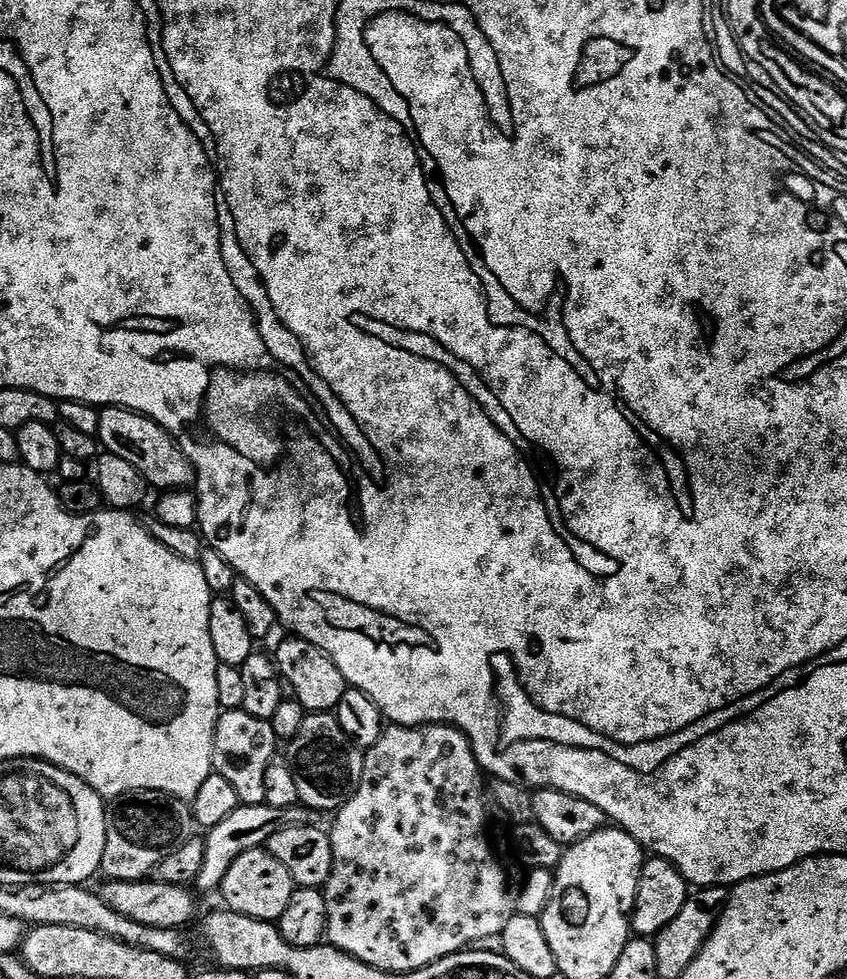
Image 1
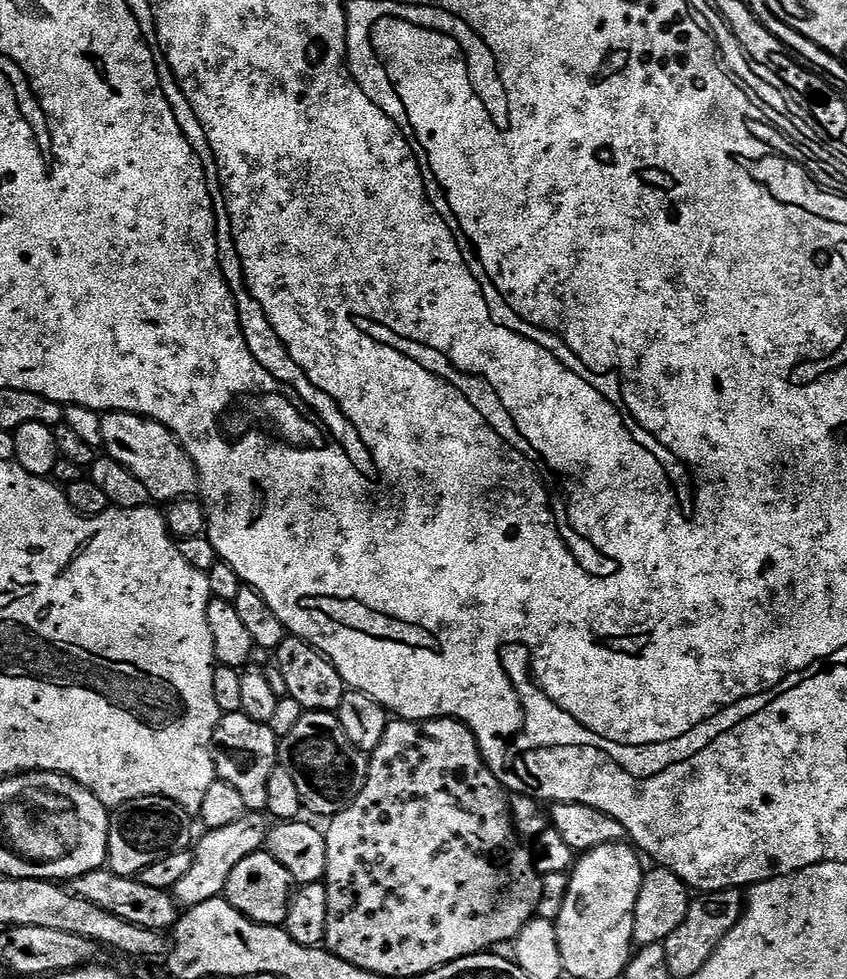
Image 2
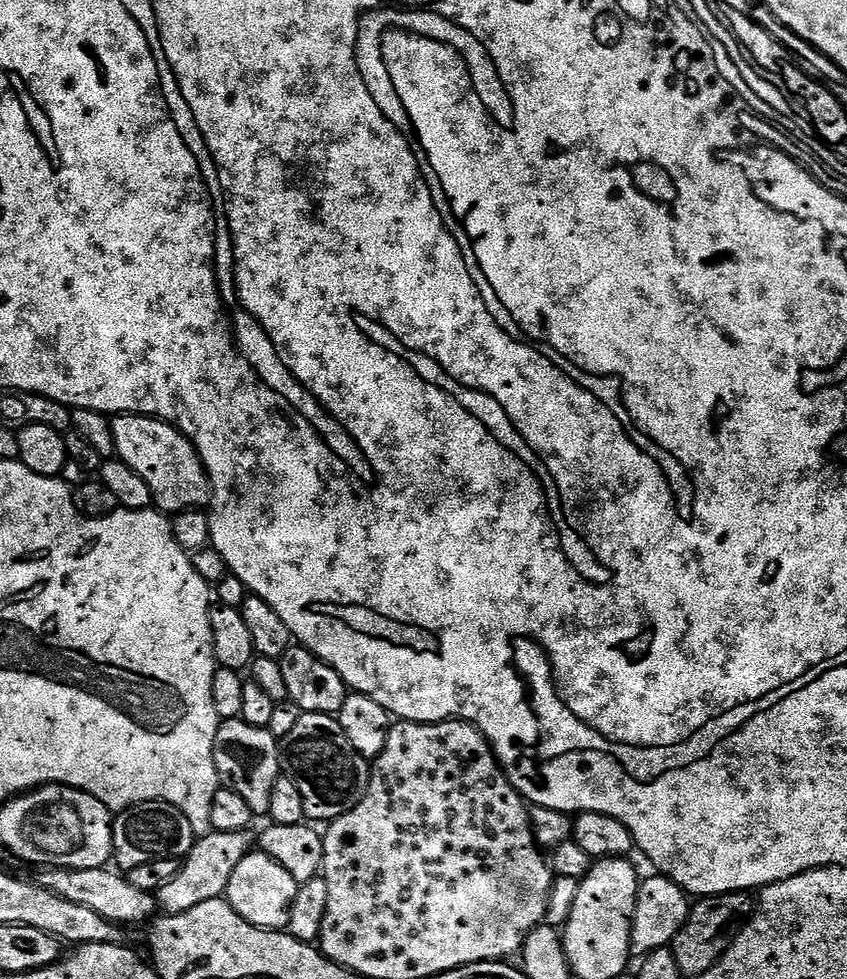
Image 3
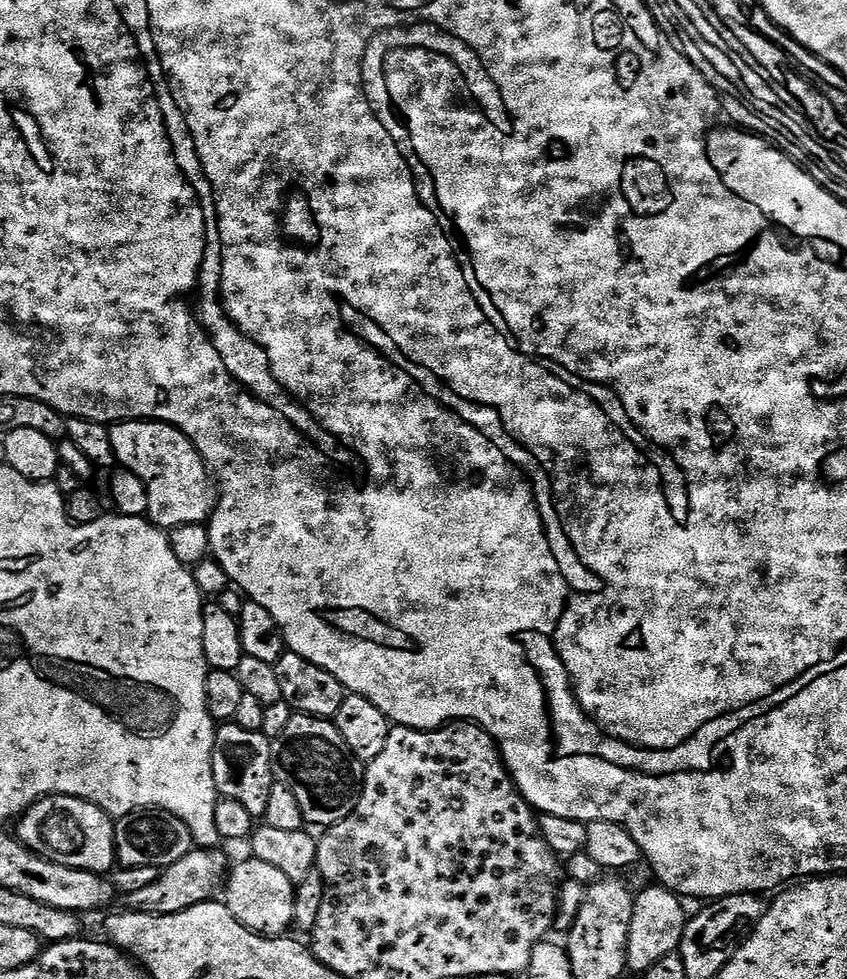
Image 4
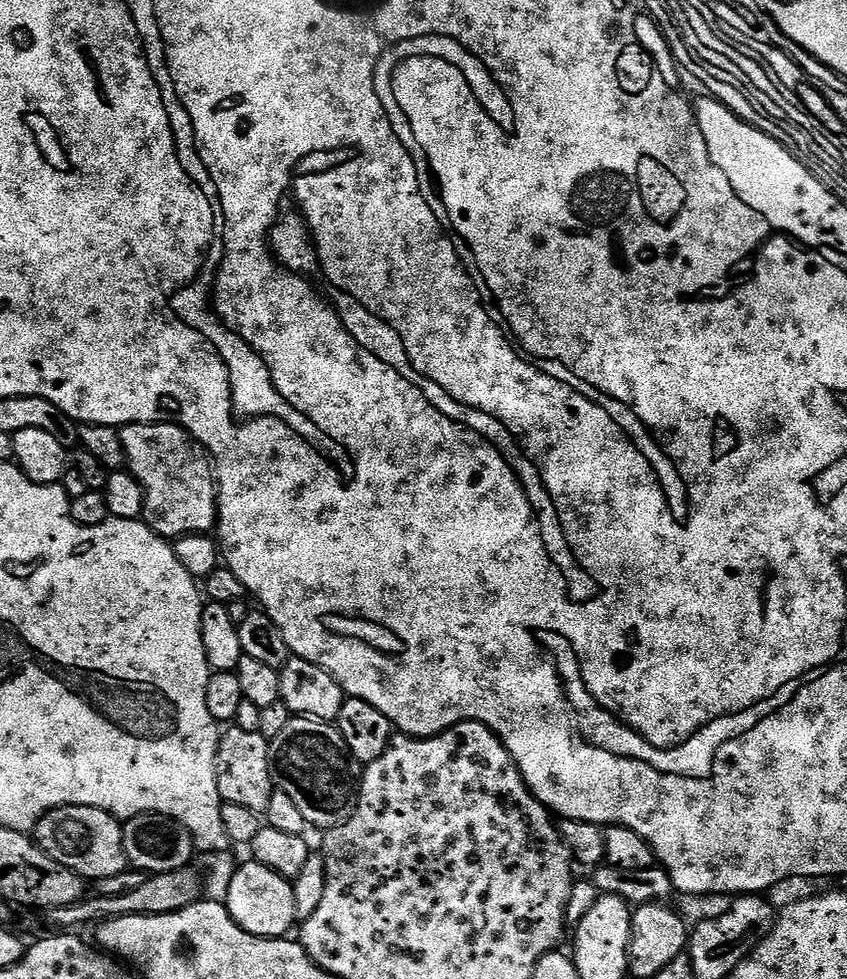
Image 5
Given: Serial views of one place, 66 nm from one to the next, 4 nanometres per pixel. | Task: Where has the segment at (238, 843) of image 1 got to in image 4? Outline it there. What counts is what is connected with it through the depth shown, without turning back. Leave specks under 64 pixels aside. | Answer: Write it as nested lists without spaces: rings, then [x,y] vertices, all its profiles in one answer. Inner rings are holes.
[[[193,847],[186,858],[178,858],[169,868],[163,869],[158,879],[150,882],[143,890],[134,890],[127,893],[127,911],[145,912],[151,916],[165,916],[178,914],[182,910],[190,910],[190,906],[209,903],[216,891],[221,891],[230,871],[230,863],[223,856],[220,848]]]

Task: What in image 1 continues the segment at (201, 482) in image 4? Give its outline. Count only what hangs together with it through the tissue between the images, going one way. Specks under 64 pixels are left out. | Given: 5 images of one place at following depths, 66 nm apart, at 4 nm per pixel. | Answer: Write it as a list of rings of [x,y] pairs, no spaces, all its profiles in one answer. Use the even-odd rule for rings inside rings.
[[[105,407],[100,415],[99,443],[103,451],[118,454],[144,476],[144,480],[153,489],[184,490],[193,483],[192,464],[176,441],[168,435],[166,429],[158,426],[150,418],[131,412],[129,408]]]

